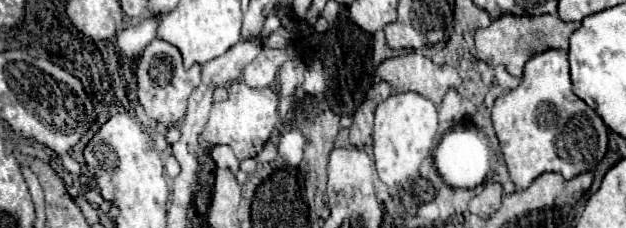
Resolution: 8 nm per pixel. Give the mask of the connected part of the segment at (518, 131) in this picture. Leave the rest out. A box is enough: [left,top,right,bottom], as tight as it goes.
[491,50,609,188]

